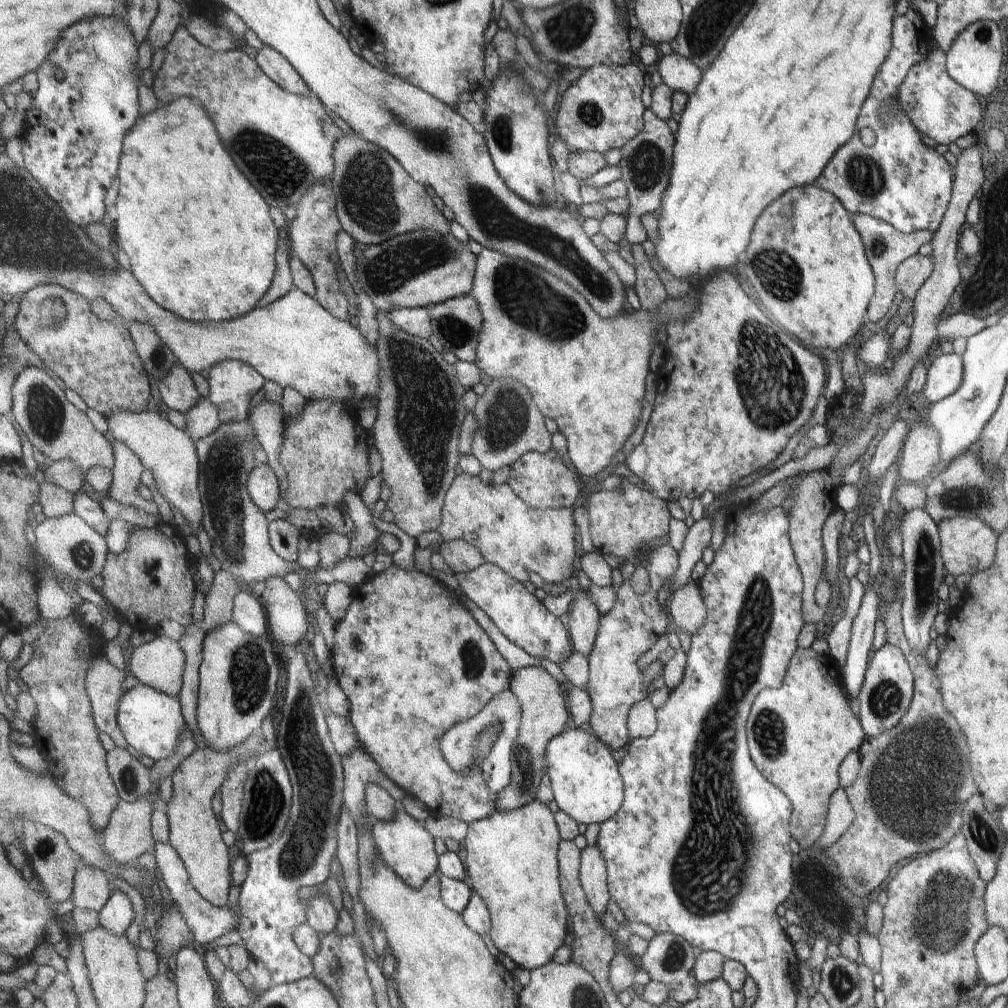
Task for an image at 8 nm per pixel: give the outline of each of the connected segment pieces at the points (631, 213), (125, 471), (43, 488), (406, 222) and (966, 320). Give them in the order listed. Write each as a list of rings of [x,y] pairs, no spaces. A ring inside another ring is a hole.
[[[650,107],[646,108],[643,130],[630,140],[623,148],[623,158],[619,166],[622,170],[622,178],[628,184],[629,208],[626,228],[626,238],[632,245],[644,243],[647,240],[647,232],[641,218],[649,212],[653,213],[662,206],[662,197],[670,187],[670,176],[674,167],[674,146],[676,136],[667,127],[667,122],[660,119]]]
[[[110,430],[104,436],[110,441],[115,454],[115,466],[112,469],[114,480],[107,493],[108,497],[123,505],[141,509],[145,513],[159,515],[157,502],[145,500],[139,494],[141,476],[146,469],[139,456],[136,456],[127,444],[117,440]]]
[[[43,481],[40,484],[38,501],[46,518],[61,518],[75,511],[75,495],[51,482]]]
[[[353,133],[354,134],[352,136],[344,135],[344,137],[339,139],[336,144],[334,152],[336,169],[331,180],[331,185],[336,196],[336,209],[343,230],[347,231],[361,247],[380,245],[381,243],[387,242],[387,240],[392,239],[393,237],[418,230],[435,229],[438,230],[439,233],[448,233],[449,222],[447,222],[448,220],[445,218],[445,216],[443,216],[443,213],[437,209],[437,206],[433,204],[432,191],[430,191],[430,189],[424,184],[421,184],[418,180],[415,180],[414,177],[412,177],[410,173],[403,168],[403,165],[390,152],[387,152],[387,149],[381,148],[379,145],[365,140],[362,135],[359,135],[358,133]]]
[[[955,313],[954,315],[940,316],[936,322],[936,334],[938,341],[953,340],[961,336],[967,338],[977,334],[986,327],[984,319],[978,319],[967,313]]]

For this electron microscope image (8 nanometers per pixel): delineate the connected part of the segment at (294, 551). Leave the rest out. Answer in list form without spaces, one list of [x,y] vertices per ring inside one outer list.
[[[287,519],[270,522],[269,533],[273,550],[287,561],[298,562],[302,533]]]

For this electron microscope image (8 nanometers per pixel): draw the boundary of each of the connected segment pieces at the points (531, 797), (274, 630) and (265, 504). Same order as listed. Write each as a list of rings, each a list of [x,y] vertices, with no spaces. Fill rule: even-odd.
[[[533,666],[514,670],[511,675],[509,690],[515,692],[521,700],[523,718],[519,738],[511,756],[512,782],[510,786],[505,788],[505,791],[498,794],[496,810],[499,812],[519,810],[519,808],[537,801],[537,794],[545,777],[547,748],[551,740],[565,732],[565,726],[571,718],[563,690],[561,690],[561,684],[545,668]]]
[[[273,577],[265,581],[261,596],[268,618],[270,636],[282,646],[297,646],[307,638],[309,630],[302,598],[285,582],[284,578]]]
[[[260,464],[251,472],[247,488],[251,500],[263,512],[269,512],[269,510],[275,509],[275,506],[279,504],[279,482],[275,472],[267,464]]]

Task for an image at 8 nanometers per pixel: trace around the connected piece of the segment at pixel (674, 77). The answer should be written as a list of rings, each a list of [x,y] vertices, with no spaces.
[[[679,53],[660,55],[658,71],[663,82],[674,91],[691,96],[701,80],[702,73],[686,56]]]

